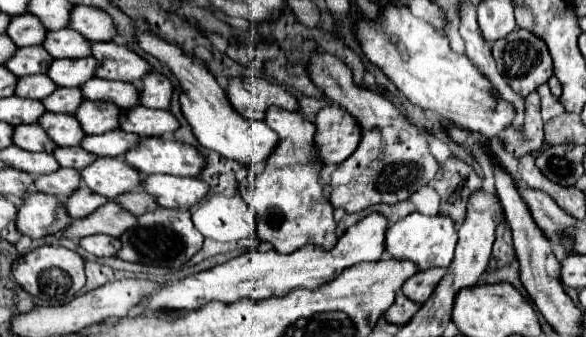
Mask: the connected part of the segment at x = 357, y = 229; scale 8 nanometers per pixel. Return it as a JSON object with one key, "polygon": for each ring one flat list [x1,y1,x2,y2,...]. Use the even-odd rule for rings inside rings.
{"polygon":[[370,214,364,220,350,226,338,244,332,250,322,250,320,246,302,246,300,250,292,254,280,254,276,250,268,252,248,252,238,258,232,258,226,264,214,266,206,272,198,272,192,276,186,276,180,282,168,284,154,292,148,298,148,306,156,310,198,310,208,302,222,302,222,304,234,304,242,298,250,300,266,300,272,296,284,296,292,292,294,288,306,288,316,290,332,280,336,280,342,270,360,264,360,262,376,262,384,254,384,234,388,228,388,220,382,214]]}

